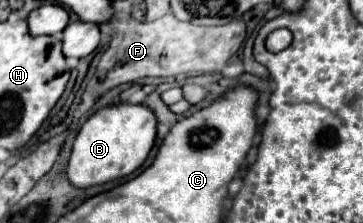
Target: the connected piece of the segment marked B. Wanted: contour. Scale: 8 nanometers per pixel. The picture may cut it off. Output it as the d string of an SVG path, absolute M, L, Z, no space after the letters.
M114 104L98 110L80 128L68 162L68 180L74 188L90 188L124 178L148 158L156 138L156 116L140 104Z

